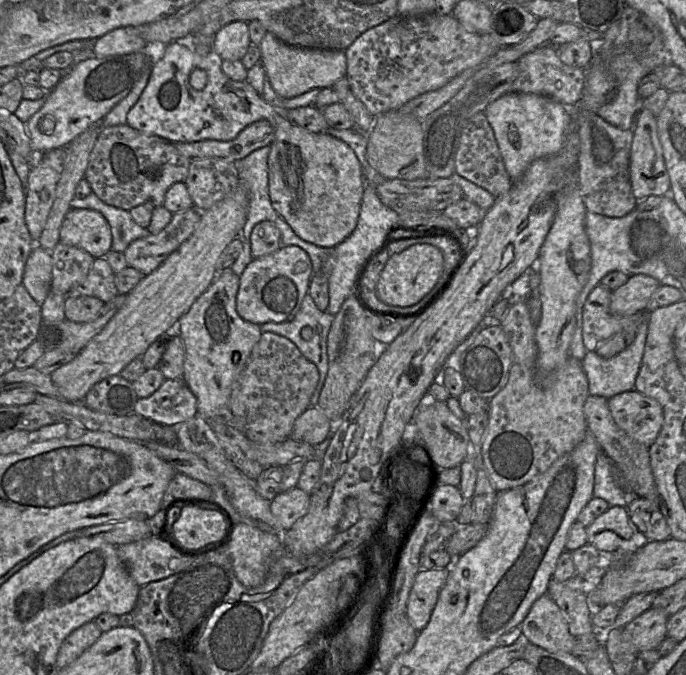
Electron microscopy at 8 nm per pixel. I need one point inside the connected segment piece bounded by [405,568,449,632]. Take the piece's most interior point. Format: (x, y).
(422, 598)

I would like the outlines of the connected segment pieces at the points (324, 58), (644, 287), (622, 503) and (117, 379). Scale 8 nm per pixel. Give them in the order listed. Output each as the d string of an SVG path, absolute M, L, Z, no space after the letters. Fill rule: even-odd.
M267 32L259 44L260 62L274 91L285 98L293 98L313 88L326 88L346 76L345 50L311 49L290 46Z
M645 274L630 276L626 283L612 290L610 311L616 316L630 316L647 310L654 291L661 285L655 278Z
M600 449L595 463L593 497L606 500L610 506L627 508L628 496L616 483L612 474L612 464L609 457Z
M118 374L96 383L83 404L96 412L124 417L134 413L137 399L132 383Z

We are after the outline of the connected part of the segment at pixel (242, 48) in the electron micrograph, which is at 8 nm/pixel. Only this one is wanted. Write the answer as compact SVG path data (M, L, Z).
M245 21L231 22L215 34L215 52L222 60L241 60L251 44Z

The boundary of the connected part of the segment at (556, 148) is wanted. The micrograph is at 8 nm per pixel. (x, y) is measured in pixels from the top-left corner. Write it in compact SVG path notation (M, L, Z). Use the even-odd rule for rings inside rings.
M506 93L489 104L484 113L512 182L518 181L534 160L559 154L571 127L571 109L538 94Z

